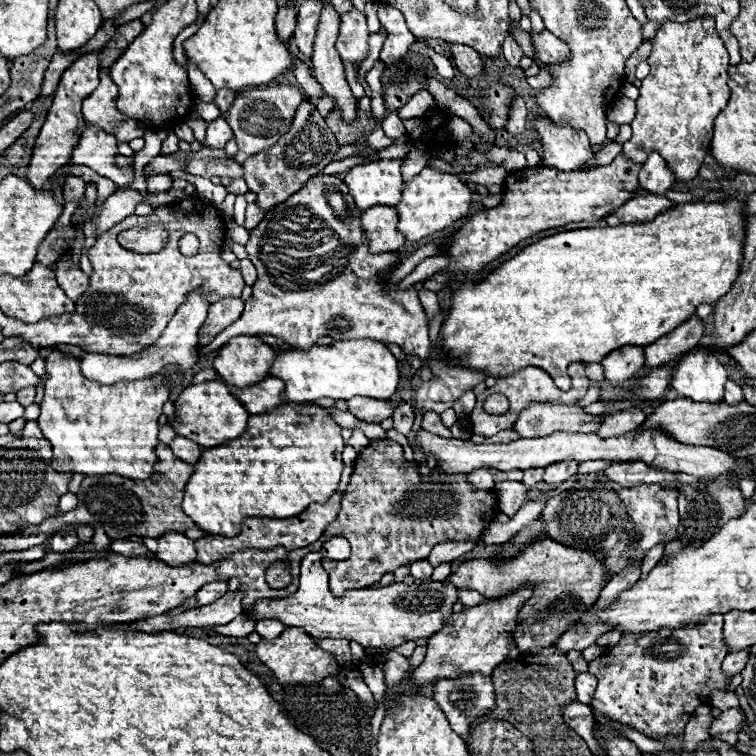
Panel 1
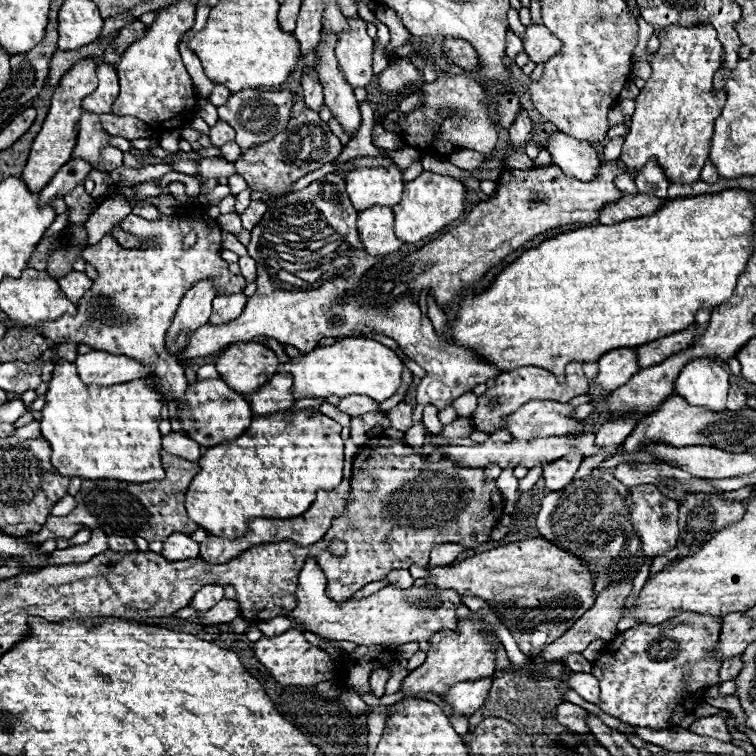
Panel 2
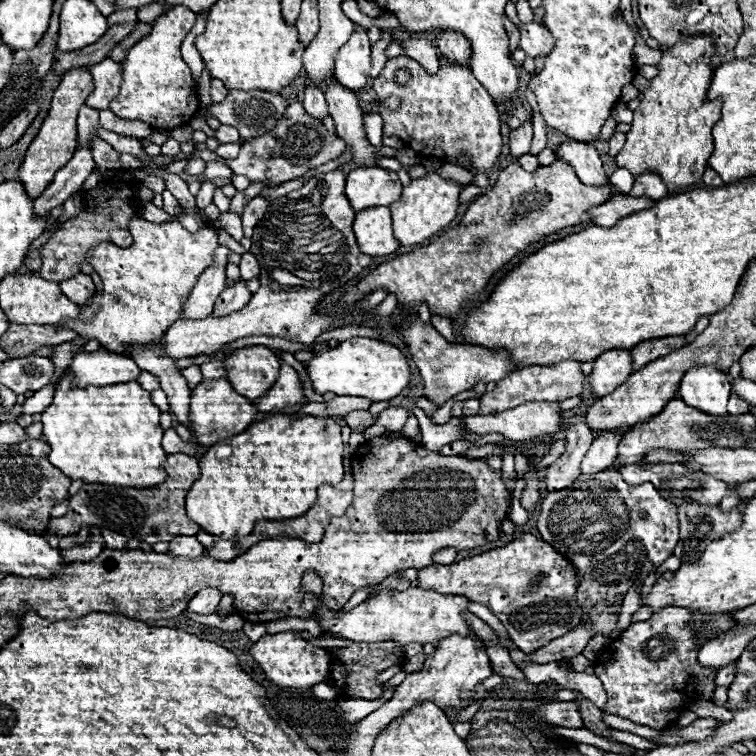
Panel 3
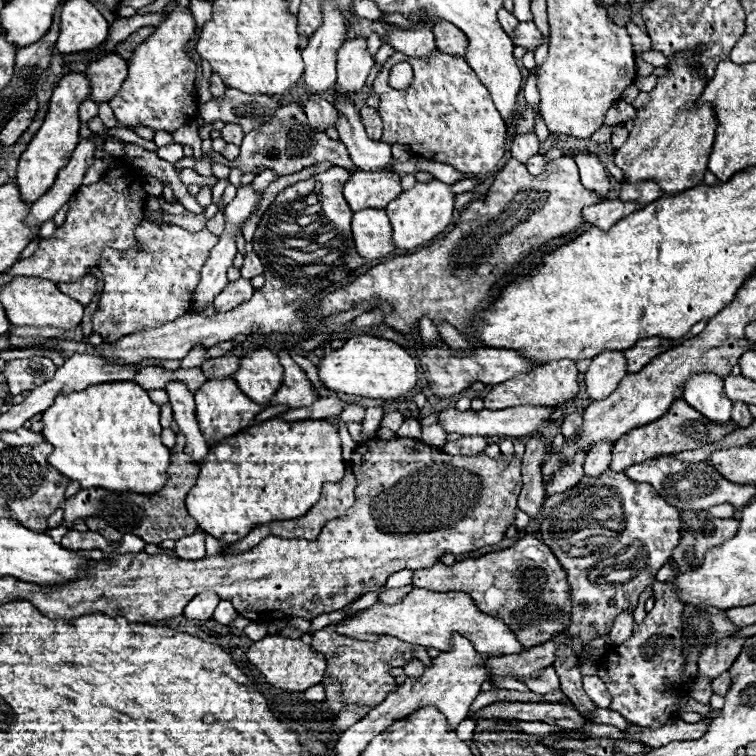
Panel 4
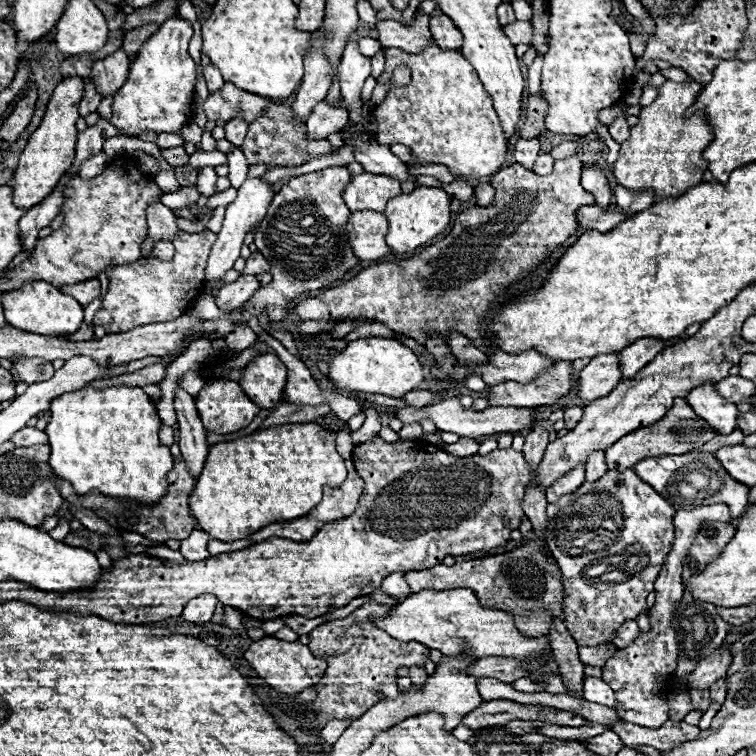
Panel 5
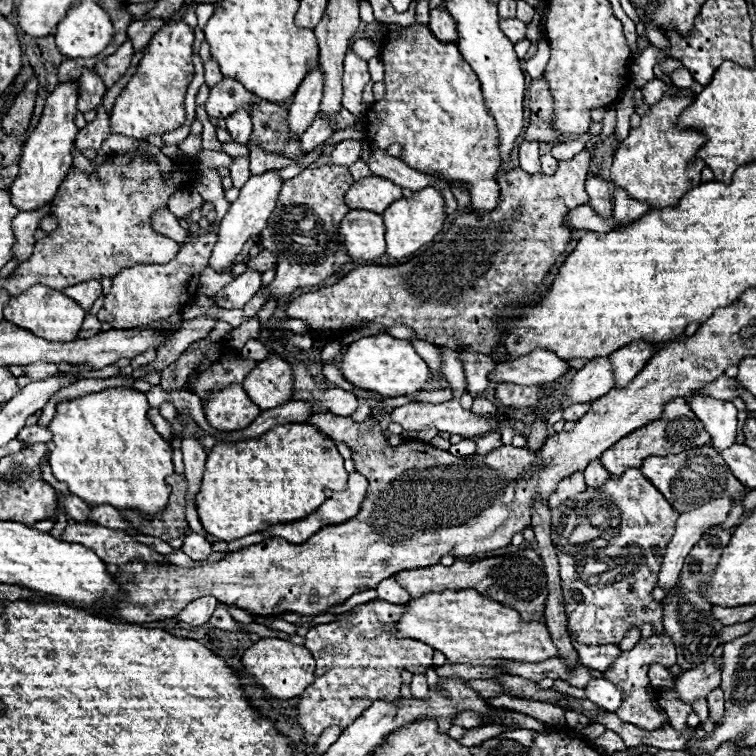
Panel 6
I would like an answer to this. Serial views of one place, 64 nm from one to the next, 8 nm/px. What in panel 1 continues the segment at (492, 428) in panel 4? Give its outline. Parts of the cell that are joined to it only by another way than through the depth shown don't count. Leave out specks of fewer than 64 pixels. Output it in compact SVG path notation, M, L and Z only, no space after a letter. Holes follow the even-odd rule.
M532 402L518 414L514 432L518 432L520 438L536 438L544 434L554 434L556 430L596 432L600 426L600 416L584 414L578 406Z

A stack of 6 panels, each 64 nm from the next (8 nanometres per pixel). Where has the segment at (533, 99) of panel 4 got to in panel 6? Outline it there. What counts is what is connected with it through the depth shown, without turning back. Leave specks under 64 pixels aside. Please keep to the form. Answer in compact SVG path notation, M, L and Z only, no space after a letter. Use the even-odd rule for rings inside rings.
M540 40L538 52L530 60L526 60L526 72L530 74L530 78L540 78L544 74L548 58L550 58L550 46L546 40Z

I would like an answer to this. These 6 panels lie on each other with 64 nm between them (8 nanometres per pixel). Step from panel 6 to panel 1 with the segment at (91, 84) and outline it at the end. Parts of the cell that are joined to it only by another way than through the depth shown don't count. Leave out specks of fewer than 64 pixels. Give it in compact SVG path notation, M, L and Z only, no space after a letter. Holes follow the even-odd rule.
M86 124L80 142L74 148L72 162L96 170L100 176L114 180L122 188L134 180L134 170L129 166L123 169L114 166L112 158L116 152L116 138L112 134L106 134L104 130Z

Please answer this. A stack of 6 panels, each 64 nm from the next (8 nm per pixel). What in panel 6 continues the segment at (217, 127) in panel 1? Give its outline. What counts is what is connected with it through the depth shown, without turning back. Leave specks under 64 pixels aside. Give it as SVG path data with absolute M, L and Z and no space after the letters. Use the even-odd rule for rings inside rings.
M244 108L236 110L234 114L230 114L230 116L226 118L226 128L228 128L228 132L232 134L234 142L238 142L238 144L248 144L248 138L250 138L250 134L252 134L250 114L248 114Z

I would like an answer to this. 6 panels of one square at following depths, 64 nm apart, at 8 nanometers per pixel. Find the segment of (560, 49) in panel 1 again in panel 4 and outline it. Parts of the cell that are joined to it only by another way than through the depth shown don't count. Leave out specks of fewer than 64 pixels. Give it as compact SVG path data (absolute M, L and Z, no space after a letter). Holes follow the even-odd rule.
M520 22L516 28L514 28L514 34L512 34L512 42L516 46L524 46L526 50L536 50L542 42L542 34L538 32L538 28L534 26L534 22Z

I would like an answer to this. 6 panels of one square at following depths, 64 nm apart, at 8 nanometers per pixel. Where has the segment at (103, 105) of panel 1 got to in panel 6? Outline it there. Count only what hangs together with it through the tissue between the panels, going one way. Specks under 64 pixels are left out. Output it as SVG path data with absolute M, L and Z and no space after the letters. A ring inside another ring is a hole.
M126 40L114 54L106 56L104 60L98 60L98 64L94 66L94 70L96 70L96 74L104 80L106 88L110 88L114 82L120 80L120 76L126 74L132 56L134 56L132 42Z

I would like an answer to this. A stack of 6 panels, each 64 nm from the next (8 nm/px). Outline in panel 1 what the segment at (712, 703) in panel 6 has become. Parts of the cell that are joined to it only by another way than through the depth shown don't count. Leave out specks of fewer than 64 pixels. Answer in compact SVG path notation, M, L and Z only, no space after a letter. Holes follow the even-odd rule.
M748 650L732 652L732 654L728 654L728 656L724 658L724 662L722 662L722 670L724 670L724 674L734 676L734 674L740 674L740 672L744 670L746 662L748 662Z

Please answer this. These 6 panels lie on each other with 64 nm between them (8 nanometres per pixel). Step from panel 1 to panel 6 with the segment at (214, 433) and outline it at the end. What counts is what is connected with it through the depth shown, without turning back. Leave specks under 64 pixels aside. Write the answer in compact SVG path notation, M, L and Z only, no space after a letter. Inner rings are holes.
M230 384L218 390L208 402L204 402L206 420L216 430L242 430L252 424L260 414L260 408L248 398L240 384Z

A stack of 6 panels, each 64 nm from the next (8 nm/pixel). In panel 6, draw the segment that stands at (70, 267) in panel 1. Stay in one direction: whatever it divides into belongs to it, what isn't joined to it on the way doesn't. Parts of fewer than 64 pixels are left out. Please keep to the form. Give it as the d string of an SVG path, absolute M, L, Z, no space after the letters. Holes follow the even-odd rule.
M88 280L88 282L80 282L80 284L74 284L74 286L68 286L62 292L66 296L70 296L72 300L76 300L84 310L90 310L92 304L96 302L96 298L100 298L102 286L100 286L100 280Z

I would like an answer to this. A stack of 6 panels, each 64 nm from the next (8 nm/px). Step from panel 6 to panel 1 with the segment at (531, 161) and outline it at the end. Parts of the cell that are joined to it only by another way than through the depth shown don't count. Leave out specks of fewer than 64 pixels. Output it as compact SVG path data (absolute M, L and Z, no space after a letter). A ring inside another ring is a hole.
M516 94L514 102L512 102L512 114L508 118L508 124L506 124L506 130L512 134L512 136L522 136L526 130L528 130L528 112L526 112L526 106L524 106L524 100Z

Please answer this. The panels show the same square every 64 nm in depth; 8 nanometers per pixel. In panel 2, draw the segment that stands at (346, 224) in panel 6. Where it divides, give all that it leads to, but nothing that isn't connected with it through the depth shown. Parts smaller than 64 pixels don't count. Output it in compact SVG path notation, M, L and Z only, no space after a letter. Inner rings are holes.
M372 206L358 214L358 234L370 256L396 252L402 242L394 234L394 214L388 206Z

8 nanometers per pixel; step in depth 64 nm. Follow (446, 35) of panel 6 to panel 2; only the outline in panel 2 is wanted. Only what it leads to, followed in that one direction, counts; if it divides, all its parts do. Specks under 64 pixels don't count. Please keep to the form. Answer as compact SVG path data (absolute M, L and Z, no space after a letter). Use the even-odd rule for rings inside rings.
M444 38L444 44L442 44L442 50L446 54L446 58L450 58L456 66L460 66L464 72L472 72L476 70L476 64L478 64L478 56L476 56L476 50L460 40L460 38Z

